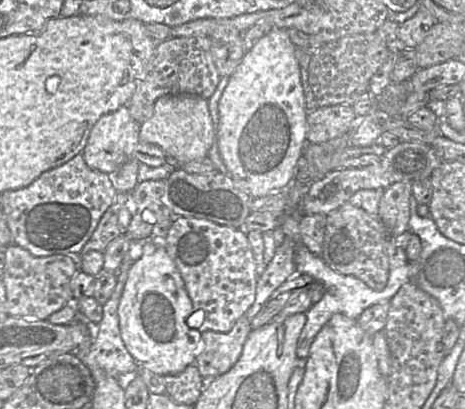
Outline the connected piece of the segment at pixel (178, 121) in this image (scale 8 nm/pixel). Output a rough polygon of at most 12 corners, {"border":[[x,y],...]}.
{"border":[[159,97],[141,142],[178,165],[206,157],[208,99]]}

